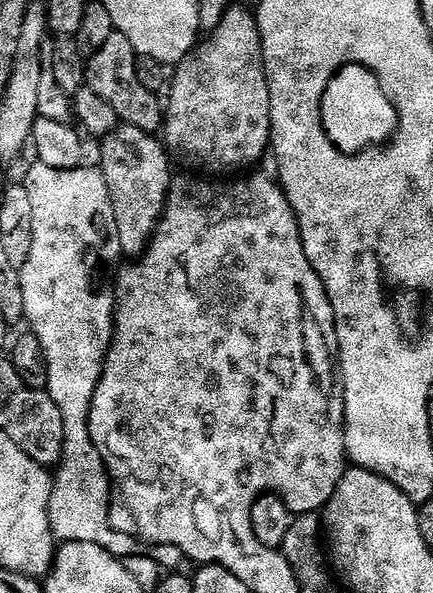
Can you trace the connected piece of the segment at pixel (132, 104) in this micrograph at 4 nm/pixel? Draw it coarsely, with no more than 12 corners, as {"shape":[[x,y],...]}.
{"shape":[[125,34],[86,61],[86,87],[123,124],[152,134],[165,108],[143,85]]}

